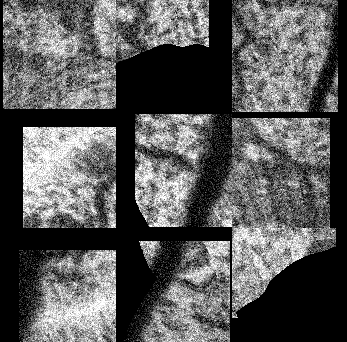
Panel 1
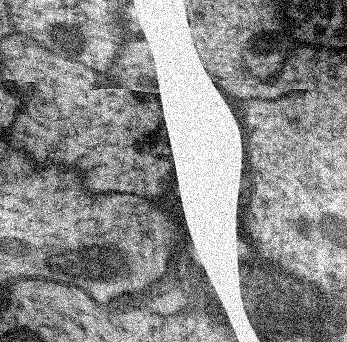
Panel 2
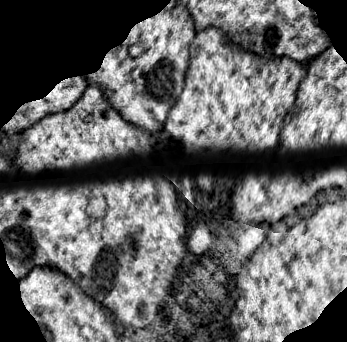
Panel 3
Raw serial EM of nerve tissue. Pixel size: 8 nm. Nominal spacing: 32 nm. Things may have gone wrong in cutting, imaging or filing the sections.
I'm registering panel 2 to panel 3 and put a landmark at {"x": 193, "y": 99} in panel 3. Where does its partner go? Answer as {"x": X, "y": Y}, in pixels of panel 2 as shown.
{"x": 60, "y": 67}

